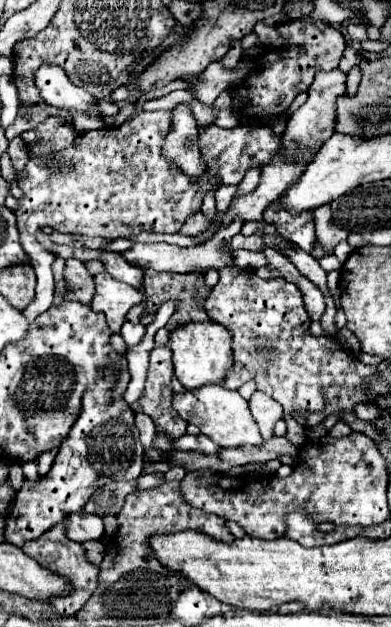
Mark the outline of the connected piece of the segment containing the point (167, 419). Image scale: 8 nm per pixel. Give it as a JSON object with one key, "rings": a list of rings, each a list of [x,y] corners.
{"rings":[[[155,347],[151,351],[149,359],[149,373],[143,389],[143,397],[131,405],[133,411],[147,413],[157,433],[165,433],[169,439],[179,439],[185,435],[187,421],[179,417],[179,413],[173,409],[173,363],[171,363],[171,349]]]}

